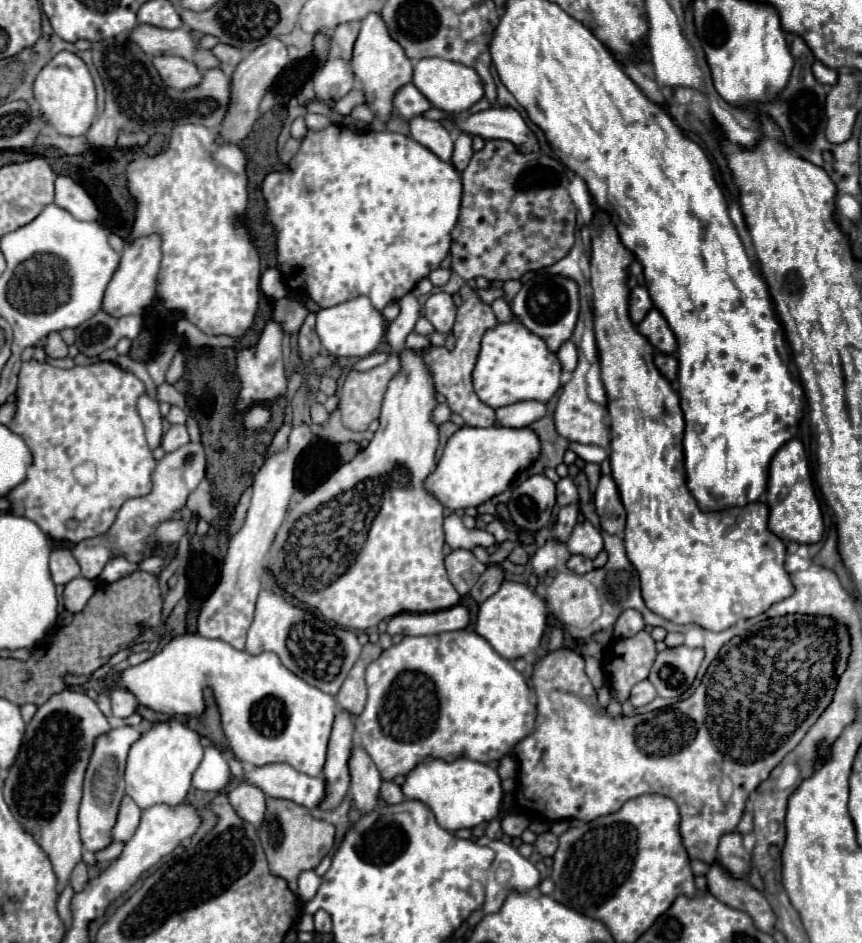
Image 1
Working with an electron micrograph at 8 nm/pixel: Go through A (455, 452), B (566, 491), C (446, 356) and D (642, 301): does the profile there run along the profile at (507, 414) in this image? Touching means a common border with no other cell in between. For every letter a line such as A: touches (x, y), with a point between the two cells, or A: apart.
A: touches (511, 427)
B: apart
C: touches (495, 417)
D: apart

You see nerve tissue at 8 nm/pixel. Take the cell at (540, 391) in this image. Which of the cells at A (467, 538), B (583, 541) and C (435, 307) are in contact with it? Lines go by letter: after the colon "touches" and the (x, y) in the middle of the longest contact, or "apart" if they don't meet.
A: apart
B: apart
C: apart

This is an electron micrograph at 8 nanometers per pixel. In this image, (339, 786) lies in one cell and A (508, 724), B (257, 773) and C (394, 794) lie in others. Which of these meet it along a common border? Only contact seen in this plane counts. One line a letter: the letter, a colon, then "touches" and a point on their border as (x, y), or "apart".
A: touches (354, 731)
B: touches (324, 792)
C: apart

